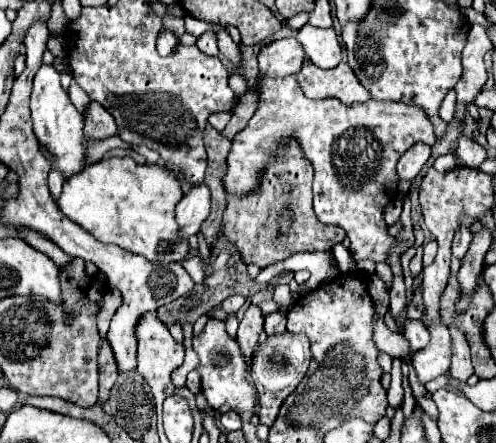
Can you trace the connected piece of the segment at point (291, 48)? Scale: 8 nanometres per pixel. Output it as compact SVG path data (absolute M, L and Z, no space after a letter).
M295 36L269 42L259 52L259 74L271 78L283 78L297 74L305 60L305 52Z

